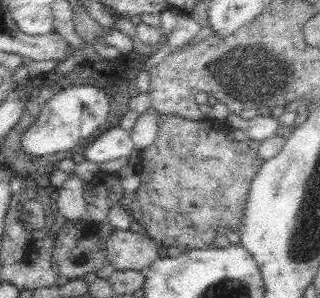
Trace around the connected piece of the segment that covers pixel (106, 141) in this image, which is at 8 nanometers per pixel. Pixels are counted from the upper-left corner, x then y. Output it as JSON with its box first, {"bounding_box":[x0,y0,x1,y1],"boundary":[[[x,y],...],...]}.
{"bounding_box":[81,127,134,164],"boundary":[[[116,127],[97,137],[91,145],[81,151],[81,154],[85,161],[102,164],[127,158],[132,149],[134,144],[130,139],[130,133]]]}

